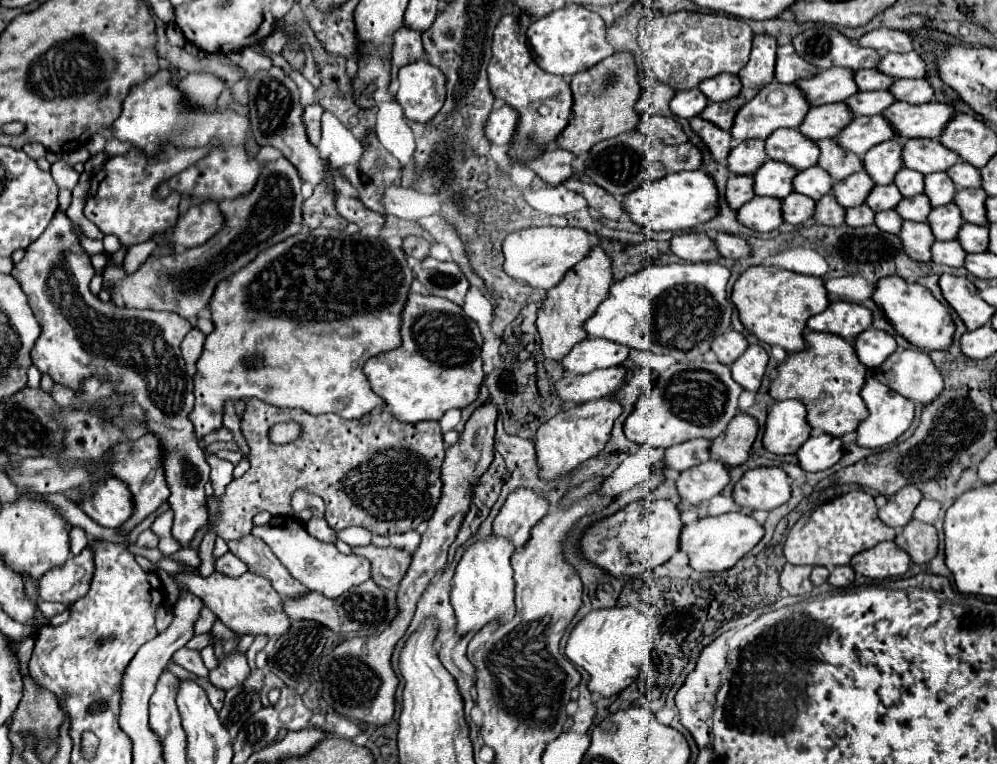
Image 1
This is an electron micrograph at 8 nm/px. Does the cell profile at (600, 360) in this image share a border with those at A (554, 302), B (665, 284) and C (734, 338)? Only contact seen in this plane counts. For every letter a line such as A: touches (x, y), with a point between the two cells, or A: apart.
A: touches (570, 348)
B: touches (610, 341)
C: apart

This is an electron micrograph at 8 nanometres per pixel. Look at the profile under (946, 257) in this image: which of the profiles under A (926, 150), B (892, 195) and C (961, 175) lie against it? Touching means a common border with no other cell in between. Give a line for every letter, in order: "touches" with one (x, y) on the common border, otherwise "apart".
A: apart
B: apart
C: apart

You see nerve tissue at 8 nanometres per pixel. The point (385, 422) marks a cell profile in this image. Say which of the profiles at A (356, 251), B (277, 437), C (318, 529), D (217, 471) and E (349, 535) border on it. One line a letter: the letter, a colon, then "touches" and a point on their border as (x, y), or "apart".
A: touches (311, 413)
B: touches (280, 422)
C: touches (328, 524)
D: touches (224, 489)
E: touches (357, 526)

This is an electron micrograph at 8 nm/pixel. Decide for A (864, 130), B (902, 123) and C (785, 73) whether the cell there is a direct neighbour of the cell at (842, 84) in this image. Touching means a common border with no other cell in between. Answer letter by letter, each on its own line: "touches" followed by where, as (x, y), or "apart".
A: apart
B: apart
C: touches (807, 77)

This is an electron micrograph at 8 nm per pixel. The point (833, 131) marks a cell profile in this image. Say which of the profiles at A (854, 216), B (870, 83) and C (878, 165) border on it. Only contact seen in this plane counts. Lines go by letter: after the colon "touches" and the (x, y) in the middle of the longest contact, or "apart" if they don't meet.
A: apart
B: apart
C: apart

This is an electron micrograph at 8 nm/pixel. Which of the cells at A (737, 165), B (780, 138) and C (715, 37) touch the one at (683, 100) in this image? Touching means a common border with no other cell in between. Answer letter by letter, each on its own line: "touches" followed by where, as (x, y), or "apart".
A: apart
B: apart
C: touches (686, 88)

